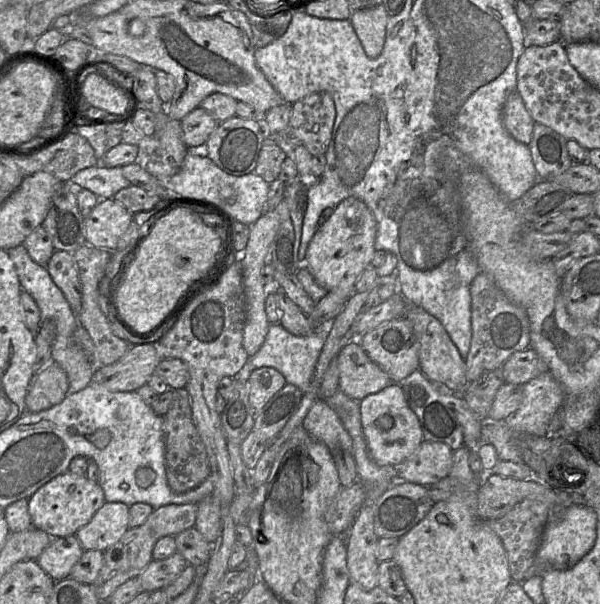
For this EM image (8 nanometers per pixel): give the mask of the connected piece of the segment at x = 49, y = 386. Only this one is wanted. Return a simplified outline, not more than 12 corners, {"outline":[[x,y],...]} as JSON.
{"outline":[[55,362],[34,372],[25,405],[38,413],[68,394],[66,372]]}

